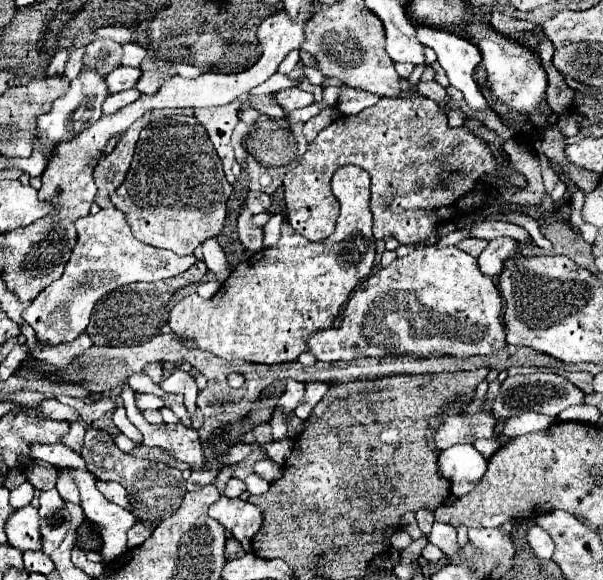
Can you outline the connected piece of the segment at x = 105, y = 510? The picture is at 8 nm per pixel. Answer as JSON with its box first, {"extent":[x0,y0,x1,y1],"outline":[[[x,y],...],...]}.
{"extent":[58,468,134,562],"outline":[[[58,468],[62,472],[70,472],[72,478],[76,480],[76,486],[82,496],[82,508],[84,514],[90,522],[98,522],[104,526],[102,538],[104,538],[104,548],[102,548],[102,558],[104,562],[110,562],[118,558],[120,554],[126,552],[126,532],[134,524],[134,516],[108,502],[98,490],[96,490],[96,480],[92,472],[88,470],[78,470],[78,468]]]}

